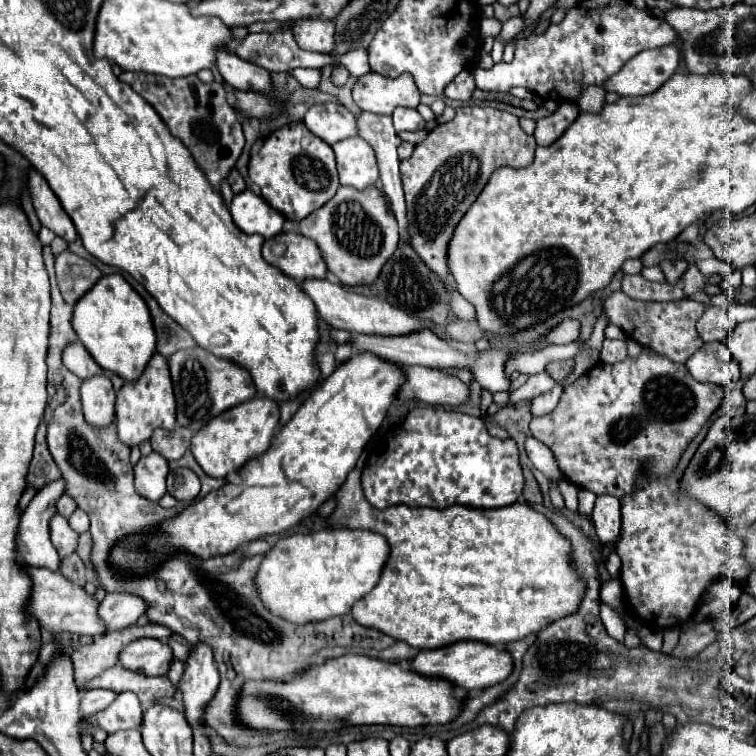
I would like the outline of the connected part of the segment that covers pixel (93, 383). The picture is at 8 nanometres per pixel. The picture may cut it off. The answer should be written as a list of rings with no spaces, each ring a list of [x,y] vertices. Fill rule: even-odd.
[[[91,376],[81,382],[81,400],[87,422],[103,428],[113,422],[115,416],[115,390],[107,376]]]

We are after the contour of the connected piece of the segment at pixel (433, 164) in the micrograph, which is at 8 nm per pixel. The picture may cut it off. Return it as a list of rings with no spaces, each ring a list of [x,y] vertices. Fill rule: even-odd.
[[[461,106],[451,122],[437,124],[437,128],[415,146],[411,158],[401,160],[411,246],[451,292],[451,310],[461,320],[473,322],[477,316],[475,308],[447,282],[447,242],[451,232],[475,202],[489,176],[501,166],[529,166],[533,162],[535,148],[535,138],[521,130],[517,116],[489,106]]]

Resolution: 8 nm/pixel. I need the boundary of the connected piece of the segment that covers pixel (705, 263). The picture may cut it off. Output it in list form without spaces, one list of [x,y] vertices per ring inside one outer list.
[[[709,258],[709,260],[701,260],[697,262],[697,268],[705,274],[705,276],[711,276],[711,274],[723,274],[723,276],[729,276],[733,272],[733,268],[727,264],[727,262],[721,262],[717,258]]]

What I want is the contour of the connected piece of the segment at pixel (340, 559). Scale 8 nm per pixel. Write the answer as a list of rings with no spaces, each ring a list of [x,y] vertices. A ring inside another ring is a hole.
[[[323,528],[309,534],[293,534],[279,538],[275,546],[263,556],[255,574],[255,588],[263,606],[273,614],[291,624],[309,624],[327,620],[333,616],[347,614],[353,602],[361,600],[377,584],[383,564],[387,562],[389,544],[383,536],[369,530],[347,530],[347,528]]]

